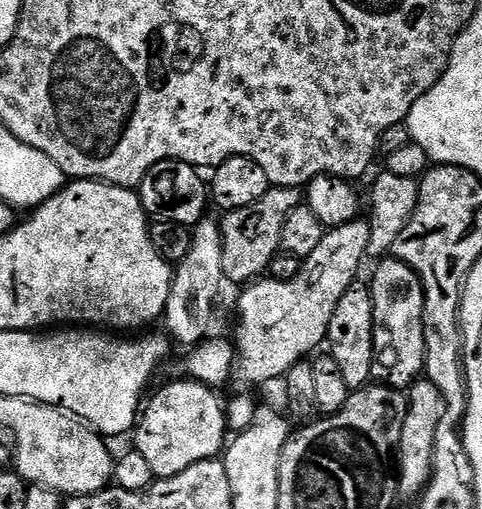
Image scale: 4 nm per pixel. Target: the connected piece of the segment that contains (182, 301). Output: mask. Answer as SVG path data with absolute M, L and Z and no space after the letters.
M204 216L193 228L188 255L180 260L173 270L165 323L167 322L168 330L166 333L176 347L194 348L208 337L207 329L211 326L215 301L219 298L219 289L222 286L225 286L225 279L221 268L219 222L211 219L211 216Z

